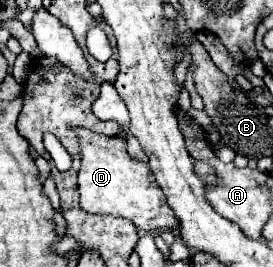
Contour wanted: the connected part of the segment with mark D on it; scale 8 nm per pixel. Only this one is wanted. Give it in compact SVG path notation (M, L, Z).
M76 129L78 145L80 145L80 171L78 171L78 191L80 191L80 207L88 213L108 213L116 217L124 217L132 221L142 231L156 229L176 229L176 217L168 207L164 193L150 179L150 171L144 163L136 163L130 159L126 151L126 139L114 137L106 139L106 135L96 135L88 129Z

